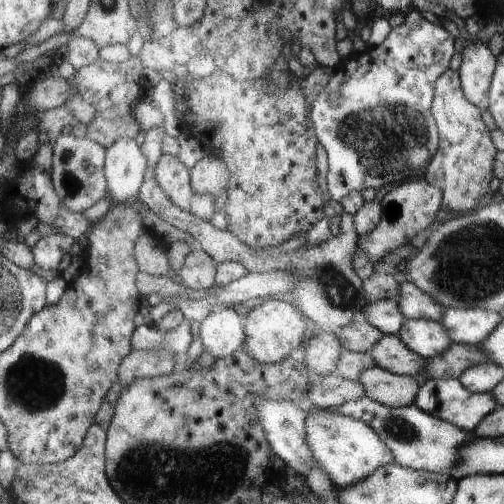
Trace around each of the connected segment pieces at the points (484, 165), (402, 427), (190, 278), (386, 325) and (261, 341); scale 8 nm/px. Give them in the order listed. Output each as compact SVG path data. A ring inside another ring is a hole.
M445 70L446 74L442 74L442 82L438 82L438 98L434 98L432 111L434 118L438 118L438 130L442 130L442 152L433 156L426 170L426 182L430 182L432 186L438 186L439 189L445 190L448 196L445 196L443 206L446 206L446 212L460 212L460 210L472 210L476 208L482 192L484 196L490 190L490 182L494 176L494 156L496 156L496 148L490 140L488 128L484 126L482 118L480 118L480 110L474 106L466 98L464 88L461 86L461 78L459 70Z
M367 396L345 402L336 410L372 426L382 442L393 451L398 465L422 472L447 474L455 479L465 476L462 467L462 462L465 461L465 447L472 445L477 439L474 432L462 430L461 427L422 410L416 404L394 408Z
M203 247L192 249L178 275L183 285L196 290L211 290L217 285L217 262Z
M381 299L365 306L364 316L380 332L386 335L398 335L406 324L406 316L397 299Z
M265 299L254 303L253 308L243 317L245 344L249 354L262 364L274 364L284 361L288 352L295 348L304 334L304 320L298 308L277 299Z

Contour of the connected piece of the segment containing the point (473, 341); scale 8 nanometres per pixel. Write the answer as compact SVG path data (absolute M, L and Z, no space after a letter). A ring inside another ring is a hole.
M445 307L441 324L453 343L480 346L502 320L500 314L492 310Z

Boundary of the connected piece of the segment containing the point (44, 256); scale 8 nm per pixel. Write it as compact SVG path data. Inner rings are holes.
M64 232L42 237L34 247L37 264L44 270L60 273L60 264L74 238Z

